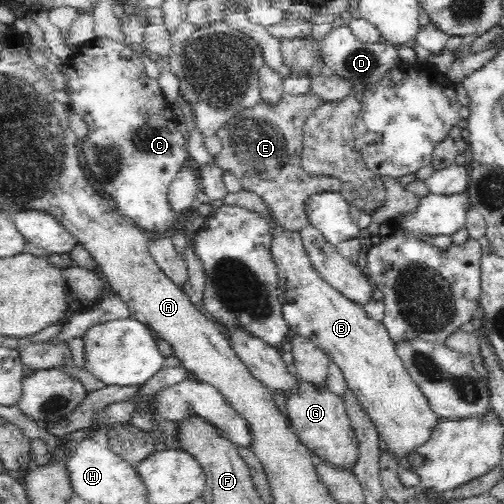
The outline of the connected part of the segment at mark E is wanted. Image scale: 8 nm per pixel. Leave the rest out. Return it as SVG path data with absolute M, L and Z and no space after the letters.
M312 91L303 95L291 95L283 92L277 101L270 103L270 101L260 100L251 107L243 108L215 132L216 138L222 144L222 150L214 156L215 163L223 171L232 172L245 190L260 196L269 205L273 217L284 229L296 233L309 224L304 206L313 195L322 192L340 193L341 190L341 182L337 178L312 176L301 167L303 126L312 111L322 103L324 103L323 100Z

